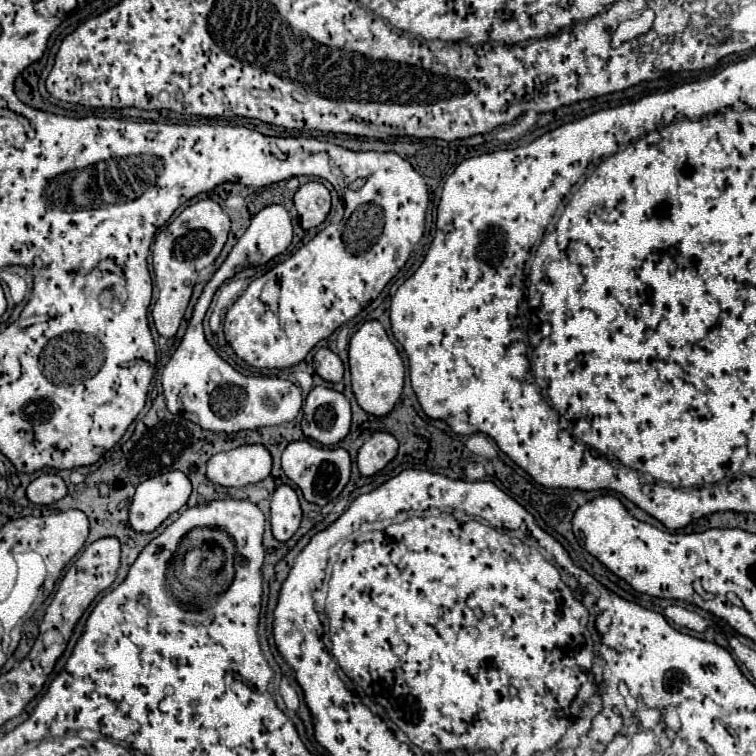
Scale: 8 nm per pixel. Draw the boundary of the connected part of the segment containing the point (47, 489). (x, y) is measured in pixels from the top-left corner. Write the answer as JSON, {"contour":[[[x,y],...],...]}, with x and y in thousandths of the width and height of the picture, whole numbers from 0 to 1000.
{"contour":[[[54,627],[36,646],[36,659],[44,667],[60,667],[60,669],[86,659],[86,653],[89,653],[89,643],[75,627]]]}

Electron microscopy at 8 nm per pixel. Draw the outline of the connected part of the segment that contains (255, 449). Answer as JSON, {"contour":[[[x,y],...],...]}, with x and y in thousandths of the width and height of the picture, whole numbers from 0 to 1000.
{"contour":[[[319,590],[290,598],[274,611],[274,632],[298,646],[319,646],[351,635],[358,624],[358,601],[343,590]]]}

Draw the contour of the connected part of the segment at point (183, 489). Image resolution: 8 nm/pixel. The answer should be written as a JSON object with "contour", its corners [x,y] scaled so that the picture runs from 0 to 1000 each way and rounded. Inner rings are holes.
{"contour":[[[229,622],[229,624],[213,627],[213,630],[197,632],[197,635],[187,638],[181,643],[181,651],[179,651],[176,661],[173,661],[173,669],[171,669],[171,696],[179,704],[184,704],[184,706],[205,704],[229,677],[237,677],[247,667],[250,656],[253,656],[253,638],[237,622]]]}

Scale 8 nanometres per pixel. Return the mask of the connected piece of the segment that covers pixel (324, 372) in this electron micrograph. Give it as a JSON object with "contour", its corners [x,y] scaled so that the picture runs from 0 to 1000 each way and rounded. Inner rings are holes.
{"contour":[[[425,460],[417,466],[417,474],[414,474],[414,487],[417,492],[433,503],[433,505],[451,505],[454,503],[454,479],[446,468],[440,468],[435,460]]]}

